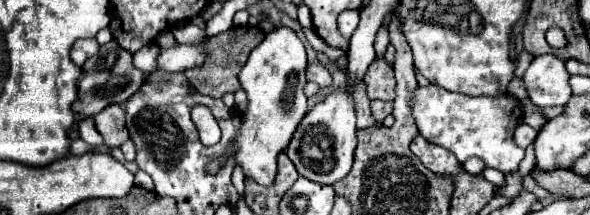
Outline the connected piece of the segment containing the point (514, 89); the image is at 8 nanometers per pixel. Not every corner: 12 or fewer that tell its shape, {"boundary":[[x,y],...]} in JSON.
{"boundary":[[512,78],[508,84],[508,94],[526,100],[526,88],[522,78]]}

